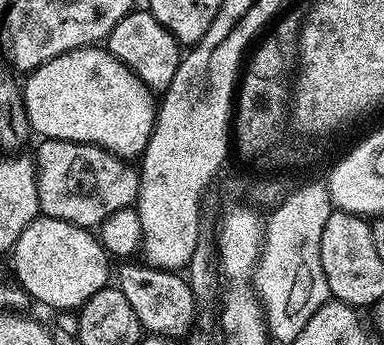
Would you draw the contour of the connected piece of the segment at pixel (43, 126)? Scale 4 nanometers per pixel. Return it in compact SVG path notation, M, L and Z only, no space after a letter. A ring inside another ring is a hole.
M86 45L84 49L65 51L30 70L26 77L27 82L24 80L21 88L32 134L53 141L80 141L86 145L99 145L120 159L135 159L145 151L155 126L156 94L106 47Z

